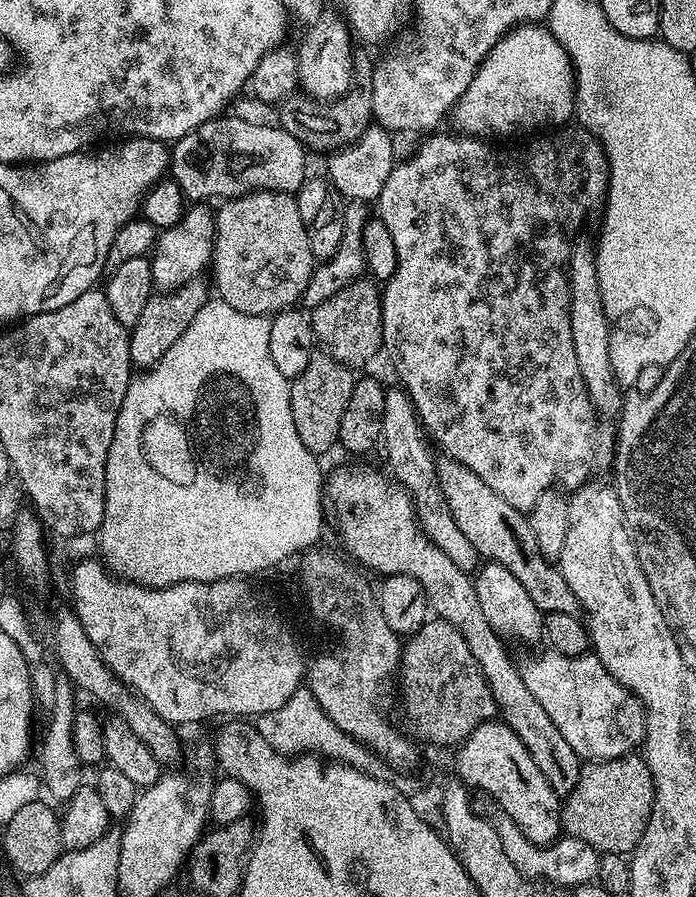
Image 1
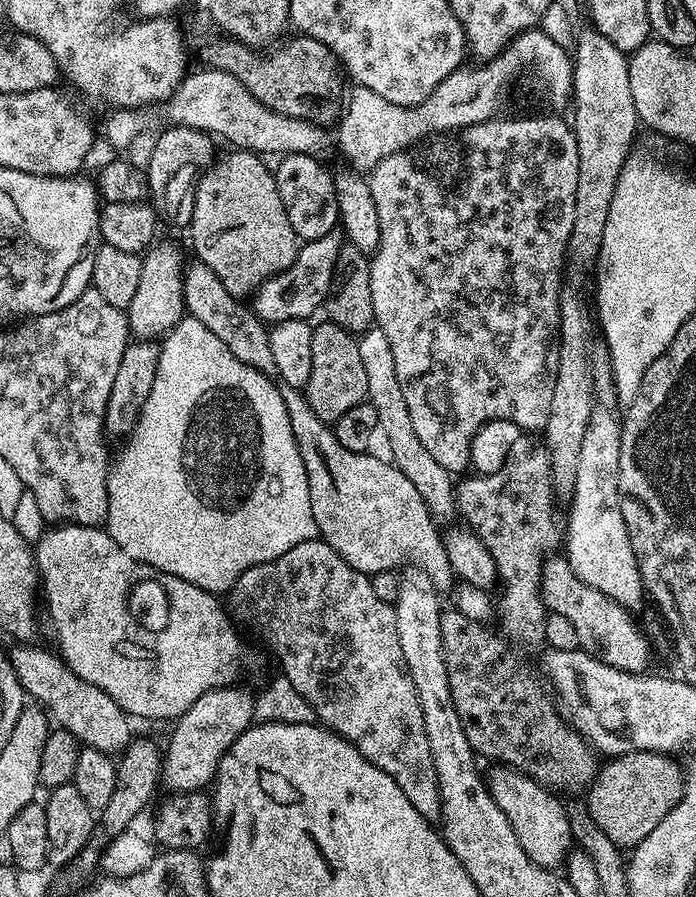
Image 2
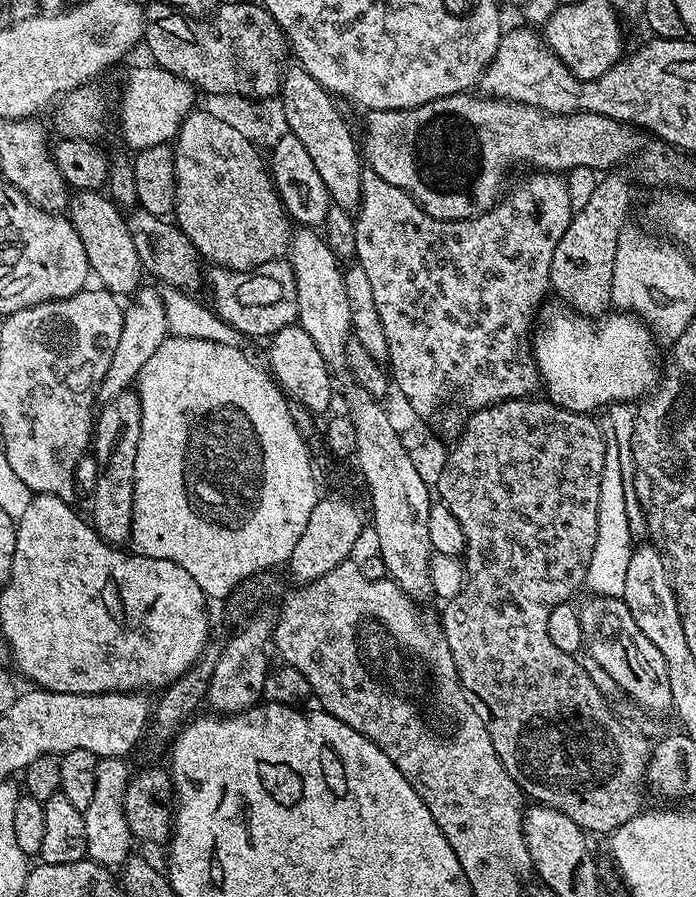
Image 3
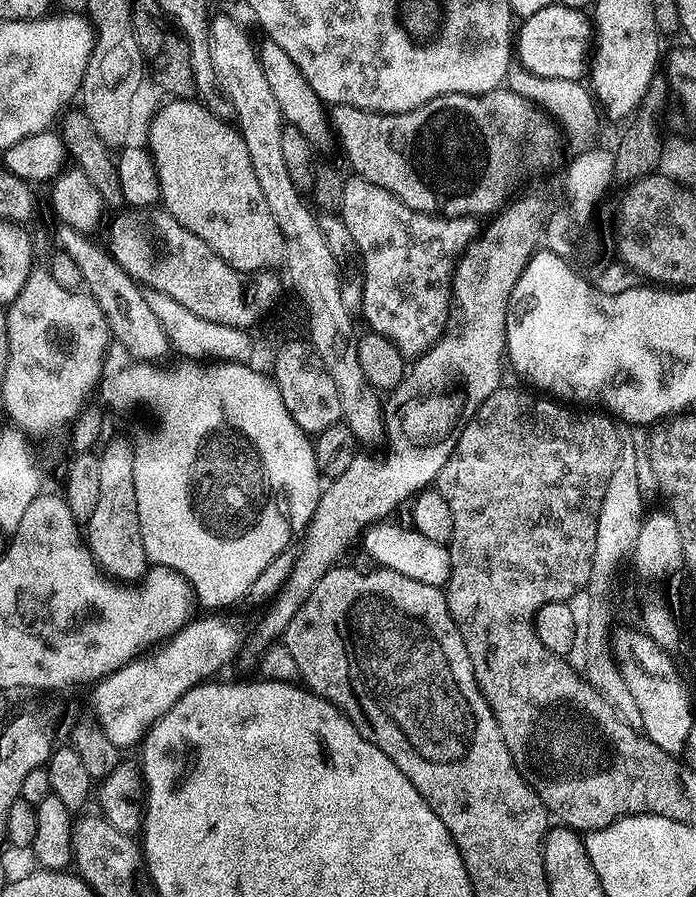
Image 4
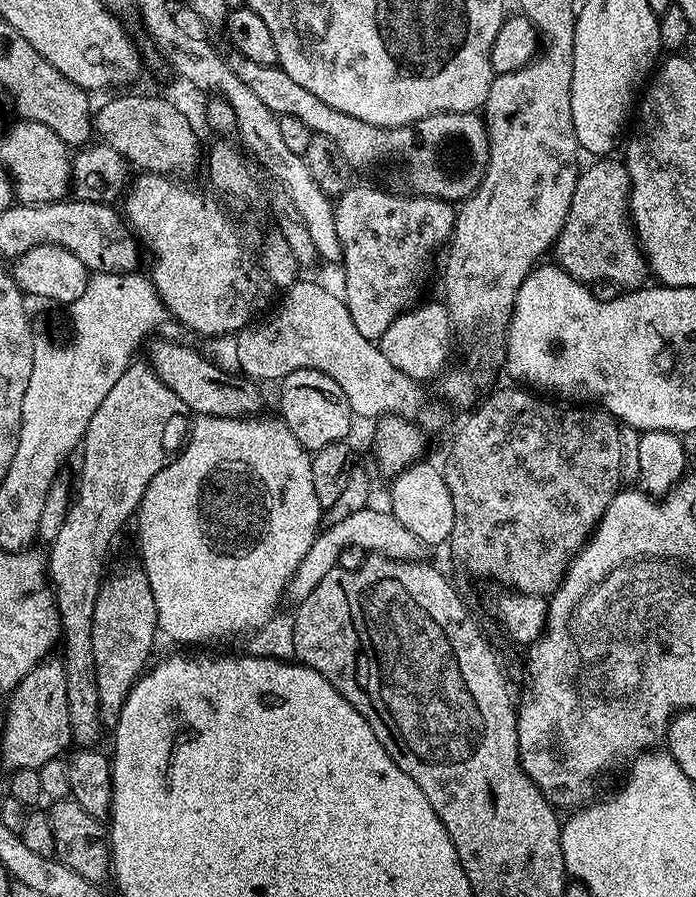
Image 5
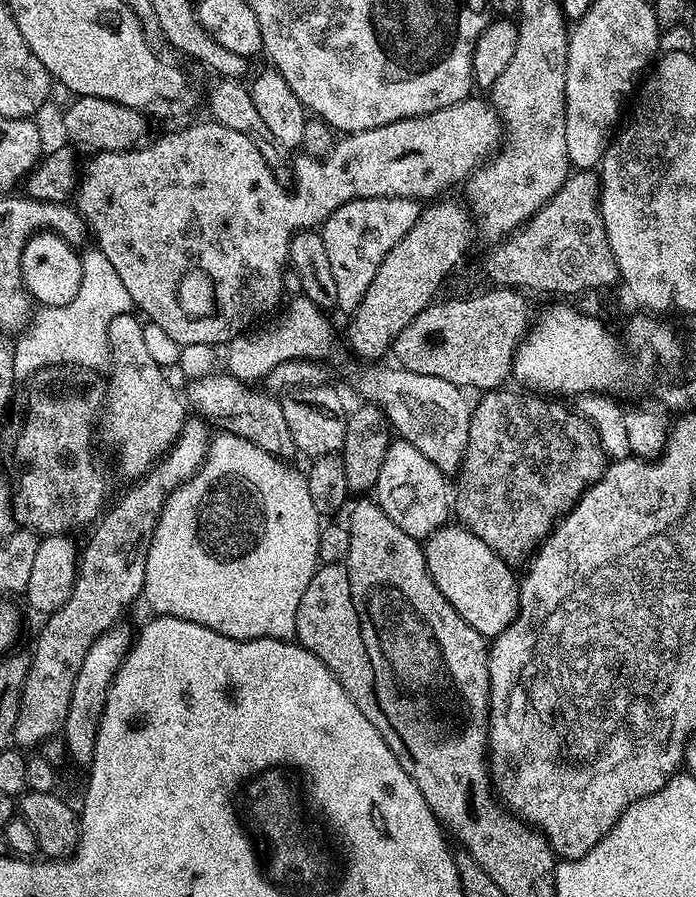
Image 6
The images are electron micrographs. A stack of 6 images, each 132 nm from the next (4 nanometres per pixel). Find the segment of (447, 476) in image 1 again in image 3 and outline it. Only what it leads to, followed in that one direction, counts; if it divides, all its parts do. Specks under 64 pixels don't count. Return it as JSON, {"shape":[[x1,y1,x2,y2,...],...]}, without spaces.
{"shape":[[599,594,579,605,584,648,598,667,606,670,620,692,624,691,648,712,664,712,672,708,669,675,662,653,638,628,622,599]]}

